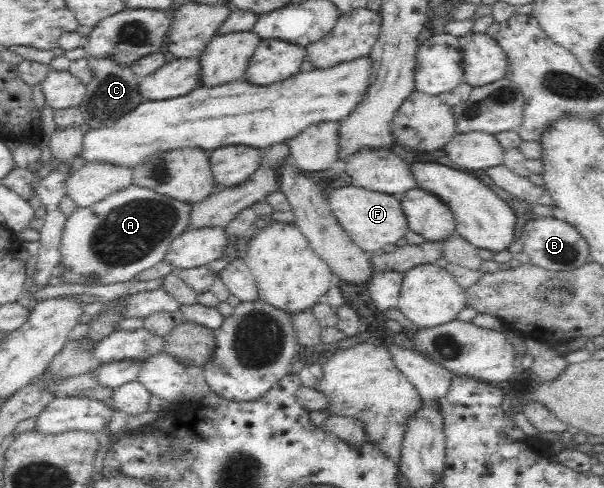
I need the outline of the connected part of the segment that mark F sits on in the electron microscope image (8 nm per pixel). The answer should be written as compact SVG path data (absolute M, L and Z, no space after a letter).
M351 184L335 188L326 200L333 217L347 236L369 254L380 253L385 246L395 245L409 230L398 196L374 192Z

